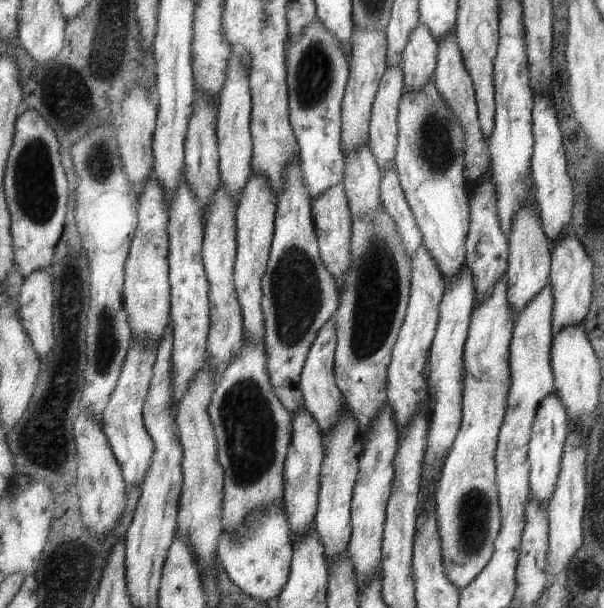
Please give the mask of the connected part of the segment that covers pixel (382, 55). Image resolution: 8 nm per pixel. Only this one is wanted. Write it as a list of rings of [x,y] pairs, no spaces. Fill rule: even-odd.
[[[355,27],[353,49],[350,56],[349,83],[343,99],[342,148],[346,157],[369,144],[373,106],[377,99],[382,77],[386,74],[389,42],[387,31]]]

